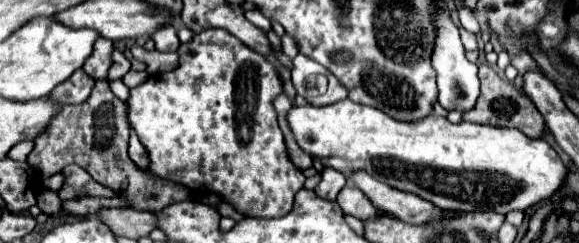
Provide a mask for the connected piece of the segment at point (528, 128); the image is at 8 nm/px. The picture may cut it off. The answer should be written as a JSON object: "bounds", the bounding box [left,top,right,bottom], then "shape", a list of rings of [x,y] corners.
{"bounds":[462,65,544,139],"shape":[[[480,65],[480,81],[482,81],[482,91],[480,91],[480,103],[476,101],[476,107],[472,111],[466,111],[462,115],[464,121],[470,123],[482,123],[482,125],[494,125],[494,127],[512,127],[528,135],[530,139],[536,139],[542,135],[544,129],[544,119],[540,111],[534,107],[534,103],[518,91],[508,79],[504,79],[494,67],[490,65]]]}

